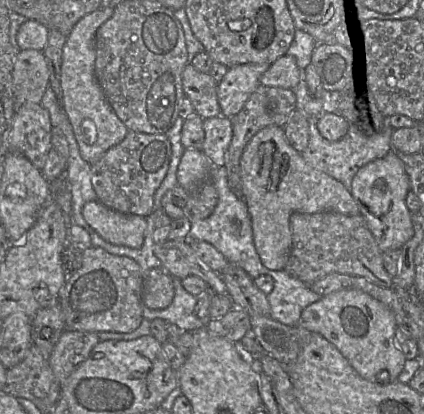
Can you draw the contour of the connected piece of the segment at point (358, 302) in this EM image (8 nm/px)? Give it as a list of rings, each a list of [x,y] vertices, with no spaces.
[[[344,289],[322,296],[302,311],[299,326],[322,335],[341,352],[362,378],[370,382],[378,383],[378,374],[386,370],[389,373],[388,382],[379,384],[392,383],[403,371],[406,357],[396,343],[395,331],[398,326],[393,313],[383,303],[361,290]]]

